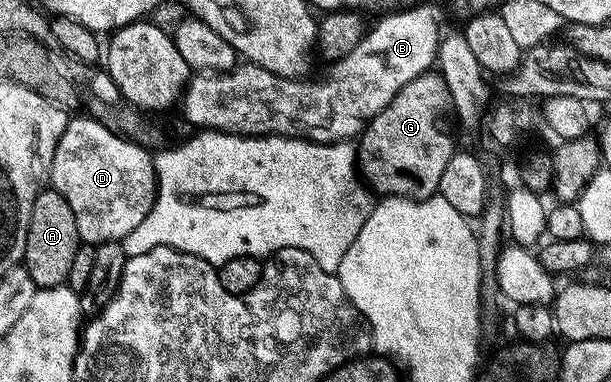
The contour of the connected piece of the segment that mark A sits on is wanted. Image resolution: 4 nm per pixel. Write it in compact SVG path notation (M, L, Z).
M51 187L41 189L34 199L34 211L30 215L26 251L22 262L26 271L30 271L30 279L34 279L37 289L49 289L67 282L70 265L81 244L78 223L74 223L74 211L70 211L70 203L62 199L57 189Z

